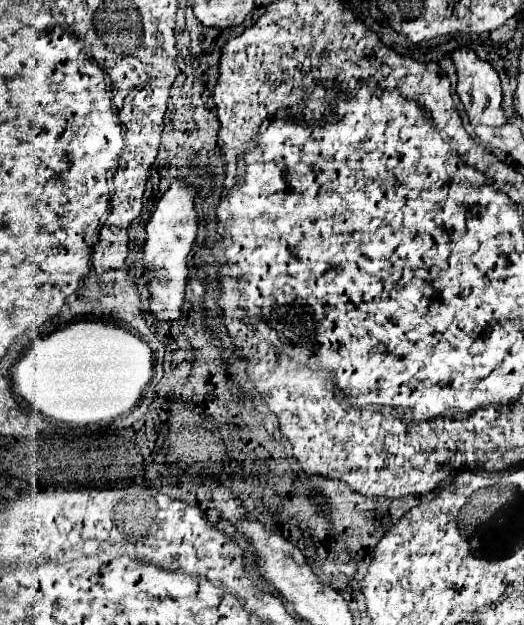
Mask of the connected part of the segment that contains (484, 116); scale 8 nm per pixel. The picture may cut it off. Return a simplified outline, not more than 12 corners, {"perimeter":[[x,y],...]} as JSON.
{"perimeter":[[460,46],[452,52],[473,126],[502,126],[498,72]]}

